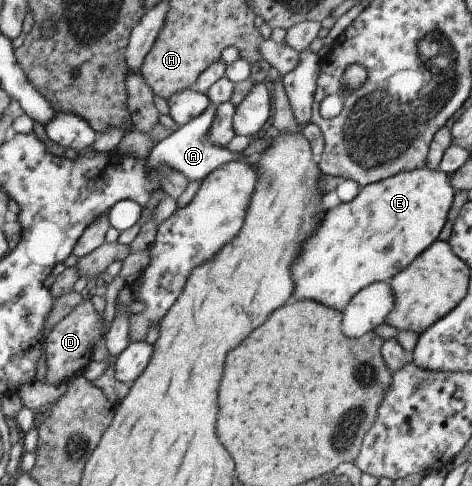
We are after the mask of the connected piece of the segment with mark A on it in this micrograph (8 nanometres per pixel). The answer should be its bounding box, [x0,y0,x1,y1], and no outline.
[146,102,254,183]

